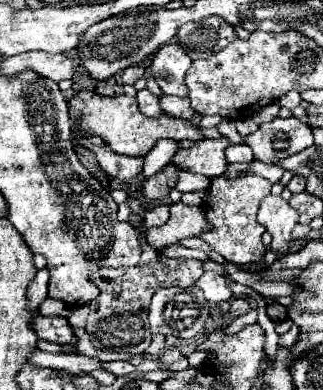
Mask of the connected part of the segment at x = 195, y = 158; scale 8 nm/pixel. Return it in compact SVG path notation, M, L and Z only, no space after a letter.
M226 137L214 141L214 139L204 139L188 149L180 149L172 157L172 165L176 165L182 171L206 175L206 177L220 177L224 175L224 169L228 169L228 161L224 150L231 142Z

